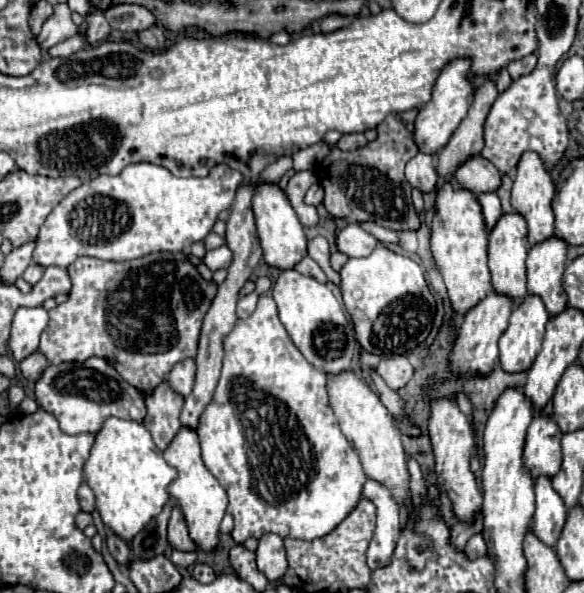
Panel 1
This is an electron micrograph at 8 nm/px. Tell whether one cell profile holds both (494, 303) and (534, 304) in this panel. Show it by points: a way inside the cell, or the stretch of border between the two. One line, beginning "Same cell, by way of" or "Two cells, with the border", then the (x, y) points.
Two cells, with the border (499, 364), (498, 343), (503, 332), (507, 329), (509, 318), (517, 302)

